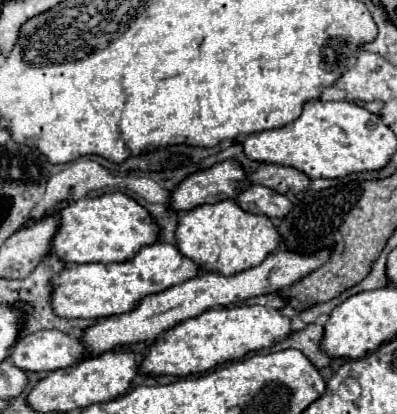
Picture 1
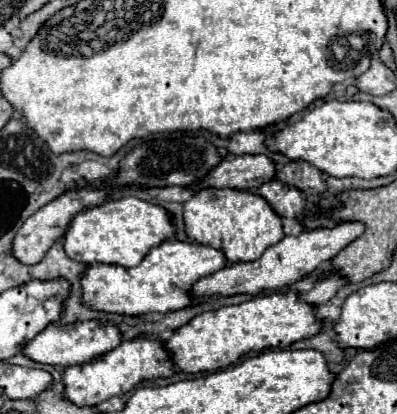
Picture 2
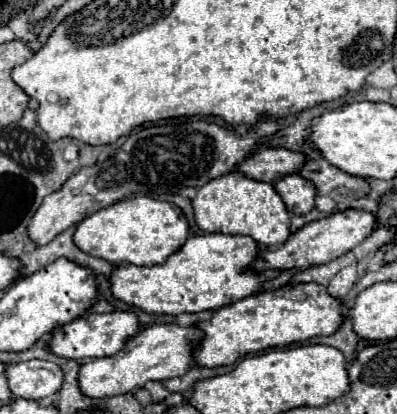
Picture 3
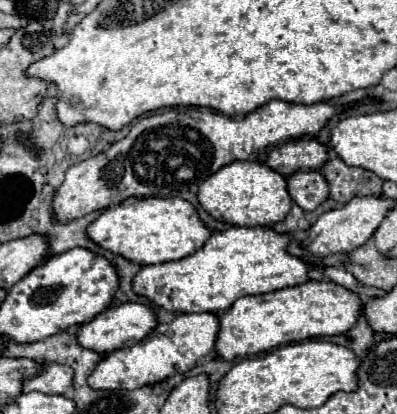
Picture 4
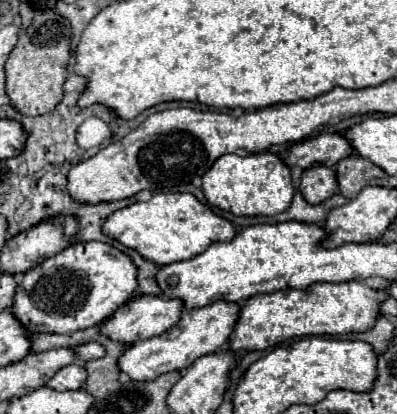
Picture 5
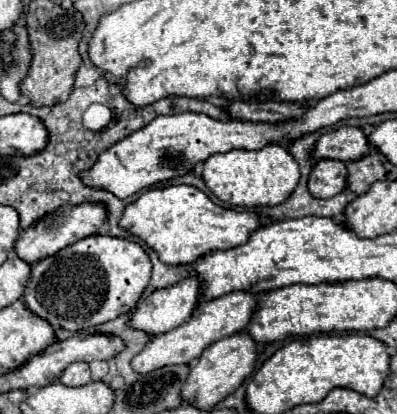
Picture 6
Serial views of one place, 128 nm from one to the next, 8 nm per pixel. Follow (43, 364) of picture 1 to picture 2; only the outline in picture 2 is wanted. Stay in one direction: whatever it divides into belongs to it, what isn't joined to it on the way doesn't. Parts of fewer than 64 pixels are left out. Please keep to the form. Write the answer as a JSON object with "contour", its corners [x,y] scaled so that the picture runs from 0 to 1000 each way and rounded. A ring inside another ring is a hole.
{"contour":[[[217,773],[217,778],[186,778],[176,787],[136,787],[126,783],[111,802],[101,802],[86,821],[76,821],[60,836],[60,855],[76,870],[91,870],[101,879],[131,879],[131,884],[191,884],[217,879],[237,865],[262,860],[282,841],[292,841],[307,826],[307,807],[292,783],[252,783],[247,773]]]}

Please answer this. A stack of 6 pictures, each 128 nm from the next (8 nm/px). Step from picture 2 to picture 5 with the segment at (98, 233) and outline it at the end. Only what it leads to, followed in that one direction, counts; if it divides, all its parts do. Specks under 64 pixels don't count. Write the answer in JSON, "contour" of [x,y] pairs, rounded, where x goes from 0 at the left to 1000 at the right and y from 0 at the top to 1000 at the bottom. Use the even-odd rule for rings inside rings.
{"contour":[[[479,464],[388,469],[368,488],[343,488],[292,507],[262,536],[262,560],[322,599],[348,604],[368,628],[398,643],[423,643],[453,628],[479,628],[509,614],[534,585],[579,585],[594,565],[589,541],[534,512]]]}

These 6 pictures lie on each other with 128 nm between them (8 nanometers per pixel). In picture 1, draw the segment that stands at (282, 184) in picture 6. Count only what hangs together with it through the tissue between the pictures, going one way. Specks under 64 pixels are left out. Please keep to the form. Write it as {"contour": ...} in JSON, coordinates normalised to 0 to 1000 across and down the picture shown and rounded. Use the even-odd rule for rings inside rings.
{"contour":[[[574,478],[458,512],[443,556],[443,585],[448,604],[514,652],[579,667],[650,643],[685,604],[700,599],[705,565],[675,522],[615,512],[594,483]]]}

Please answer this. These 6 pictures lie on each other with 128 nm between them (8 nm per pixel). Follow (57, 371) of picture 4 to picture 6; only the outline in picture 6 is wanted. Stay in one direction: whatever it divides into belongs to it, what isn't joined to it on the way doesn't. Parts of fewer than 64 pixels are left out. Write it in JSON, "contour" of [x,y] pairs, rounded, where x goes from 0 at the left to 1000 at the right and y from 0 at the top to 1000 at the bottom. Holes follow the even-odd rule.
{"contour":[[[186,874],[186,879],[176,879],[176,884],[156,899],[151,923],[166,928],[166,932],[212,932],[212,928],[232,923],[222,879],[217,879],[217,874]]]}

